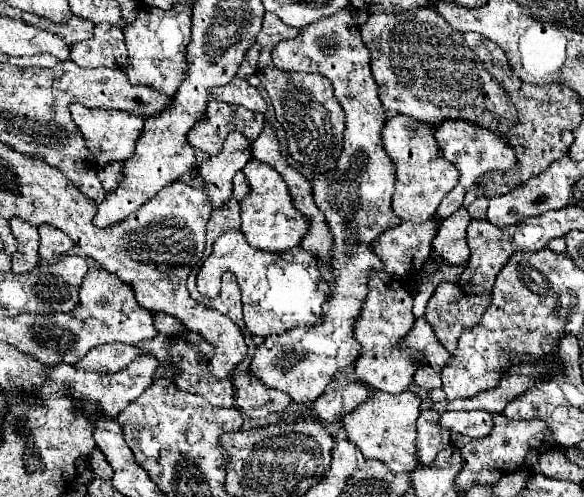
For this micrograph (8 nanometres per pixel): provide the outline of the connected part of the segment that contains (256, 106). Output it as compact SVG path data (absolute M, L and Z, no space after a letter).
M254 44L248 50L245 58L245 60L250 60L250 62L242 62L236 73L236 78L232 78L230 84L212 90L212 98L222 100L222 102L228 102L228 104L240 104L240 106L244 106L244 108L248 108L252 112L264 112L266 110L264 98L260 96L258 88L250 86L247 82L247 77L252 74L252 69L253 73L255 72L259 51L260 45Z

